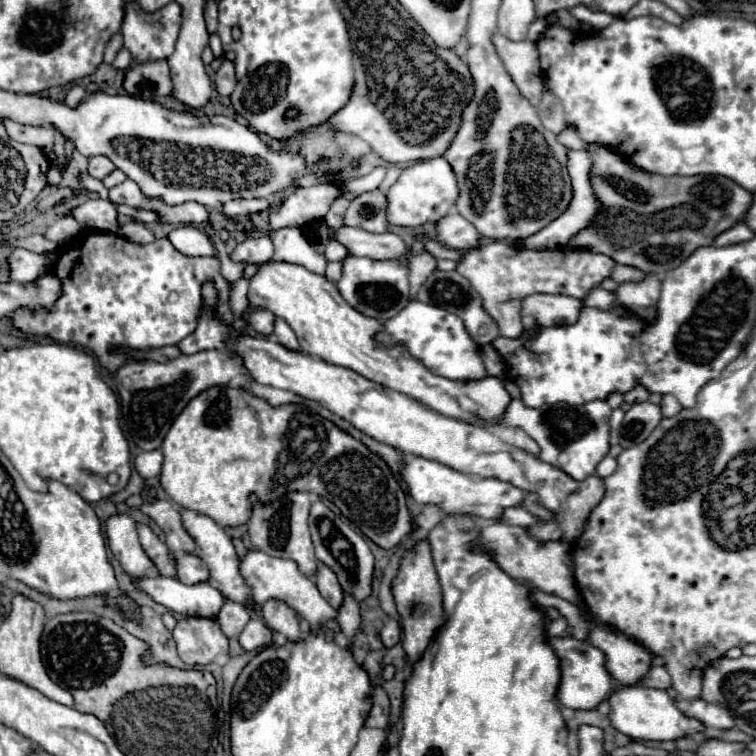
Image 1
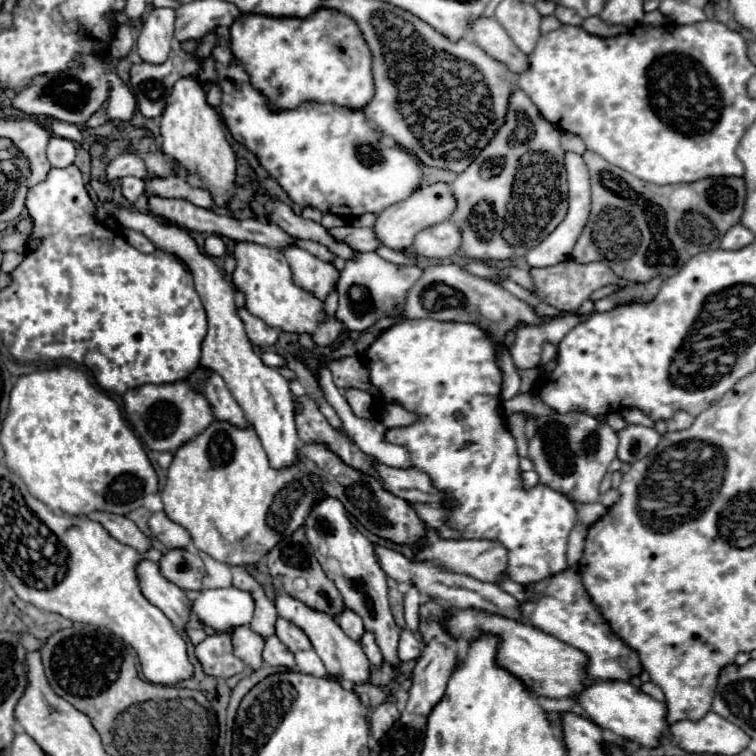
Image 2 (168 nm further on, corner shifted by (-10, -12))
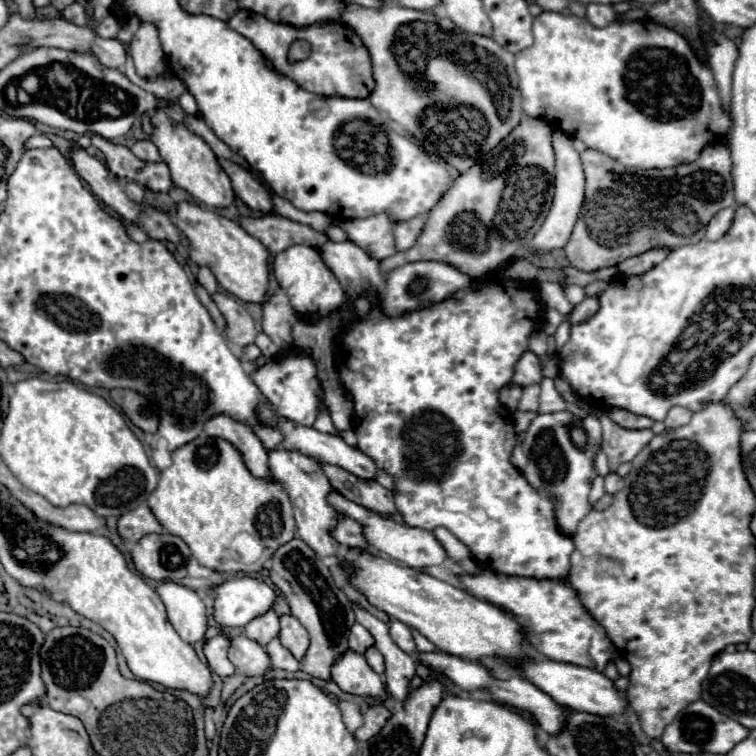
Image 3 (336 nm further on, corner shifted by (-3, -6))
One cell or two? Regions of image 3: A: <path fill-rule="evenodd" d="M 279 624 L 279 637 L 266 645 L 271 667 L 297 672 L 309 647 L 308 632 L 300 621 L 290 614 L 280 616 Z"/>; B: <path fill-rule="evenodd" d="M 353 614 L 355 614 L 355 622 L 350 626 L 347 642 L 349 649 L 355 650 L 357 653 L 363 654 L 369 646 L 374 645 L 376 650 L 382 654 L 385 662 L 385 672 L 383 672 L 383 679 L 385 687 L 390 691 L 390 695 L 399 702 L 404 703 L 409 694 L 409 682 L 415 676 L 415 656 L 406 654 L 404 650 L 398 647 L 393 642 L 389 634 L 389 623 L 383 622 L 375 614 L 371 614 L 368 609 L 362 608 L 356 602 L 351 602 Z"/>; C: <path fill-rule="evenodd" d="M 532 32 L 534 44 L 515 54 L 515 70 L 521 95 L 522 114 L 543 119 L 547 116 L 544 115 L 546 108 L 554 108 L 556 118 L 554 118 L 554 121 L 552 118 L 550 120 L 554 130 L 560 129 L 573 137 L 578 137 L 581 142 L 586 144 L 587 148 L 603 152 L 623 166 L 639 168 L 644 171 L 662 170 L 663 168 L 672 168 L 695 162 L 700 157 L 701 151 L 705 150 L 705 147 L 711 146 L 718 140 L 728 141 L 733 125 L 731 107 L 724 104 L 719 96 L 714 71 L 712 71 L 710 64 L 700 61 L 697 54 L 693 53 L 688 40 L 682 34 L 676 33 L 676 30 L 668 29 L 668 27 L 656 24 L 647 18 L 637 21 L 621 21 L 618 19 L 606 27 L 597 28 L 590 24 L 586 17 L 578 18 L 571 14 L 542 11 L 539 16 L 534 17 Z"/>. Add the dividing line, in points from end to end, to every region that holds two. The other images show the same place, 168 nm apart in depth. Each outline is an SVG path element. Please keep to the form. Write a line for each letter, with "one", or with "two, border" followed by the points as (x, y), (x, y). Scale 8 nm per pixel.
A: two, border (279, 637), (279, 641), (300, 661)
B: two, border (355, 621), (367, 631), (374, 644)
C: one

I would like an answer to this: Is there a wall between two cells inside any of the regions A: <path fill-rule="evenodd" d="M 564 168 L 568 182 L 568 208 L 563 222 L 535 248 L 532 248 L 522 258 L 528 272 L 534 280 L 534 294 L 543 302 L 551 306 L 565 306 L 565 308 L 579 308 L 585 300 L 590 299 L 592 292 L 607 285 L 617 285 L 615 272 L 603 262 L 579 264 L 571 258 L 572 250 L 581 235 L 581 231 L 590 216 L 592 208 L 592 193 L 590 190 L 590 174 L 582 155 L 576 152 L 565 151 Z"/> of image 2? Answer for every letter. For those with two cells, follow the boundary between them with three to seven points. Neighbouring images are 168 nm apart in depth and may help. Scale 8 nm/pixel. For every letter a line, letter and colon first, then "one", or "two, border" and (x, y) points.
A: two, border (566, 260), (547, 267), (528, 268)

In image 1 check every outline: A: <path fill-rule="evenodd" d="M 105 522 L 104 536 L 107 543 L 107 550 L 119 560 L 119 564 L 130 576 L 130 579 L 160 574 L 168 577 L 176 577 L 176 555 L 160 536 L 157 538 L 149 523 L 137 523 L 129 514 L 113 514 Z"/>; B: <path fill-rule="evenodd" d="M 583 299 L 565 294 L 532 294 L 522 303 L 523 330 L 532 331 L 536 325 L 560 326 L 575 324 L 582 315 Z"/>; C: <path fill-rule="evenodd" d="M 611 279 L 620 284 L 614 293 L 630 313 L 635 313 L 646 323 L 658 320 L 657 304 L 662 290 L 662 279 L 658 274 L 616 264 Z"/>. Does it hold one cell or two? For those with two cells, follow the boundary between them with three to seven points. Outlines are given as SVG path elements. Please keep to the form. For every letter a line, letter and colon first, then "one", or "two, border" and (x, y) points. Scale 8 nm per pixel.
A: two, border (138, 523), (136, 525), (136, 532), (140, 546), (152, 561), (158, 573)
B: one
C: two, border (648, 273), (647, 277), (641, 281), (626, 281), (620, 285)

